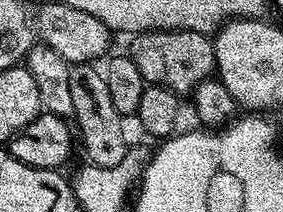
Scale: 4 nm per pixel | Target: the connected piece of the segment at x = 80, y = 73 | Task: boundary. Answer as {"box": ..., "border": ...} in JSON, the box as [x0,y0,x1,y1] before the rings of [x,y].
{"box":[68,64,127,166],"border":[[[75,64],[68,78],[72,98],[72,117],[76,125],[76,136],[80,148],[86,151],[85,159],[96,166],[120,166],[127,163],[126,132],[122,129],[124,117],[112,106],[112,97],[108,94],[108,82],[104,82],[102,72],[90,64]]]}

